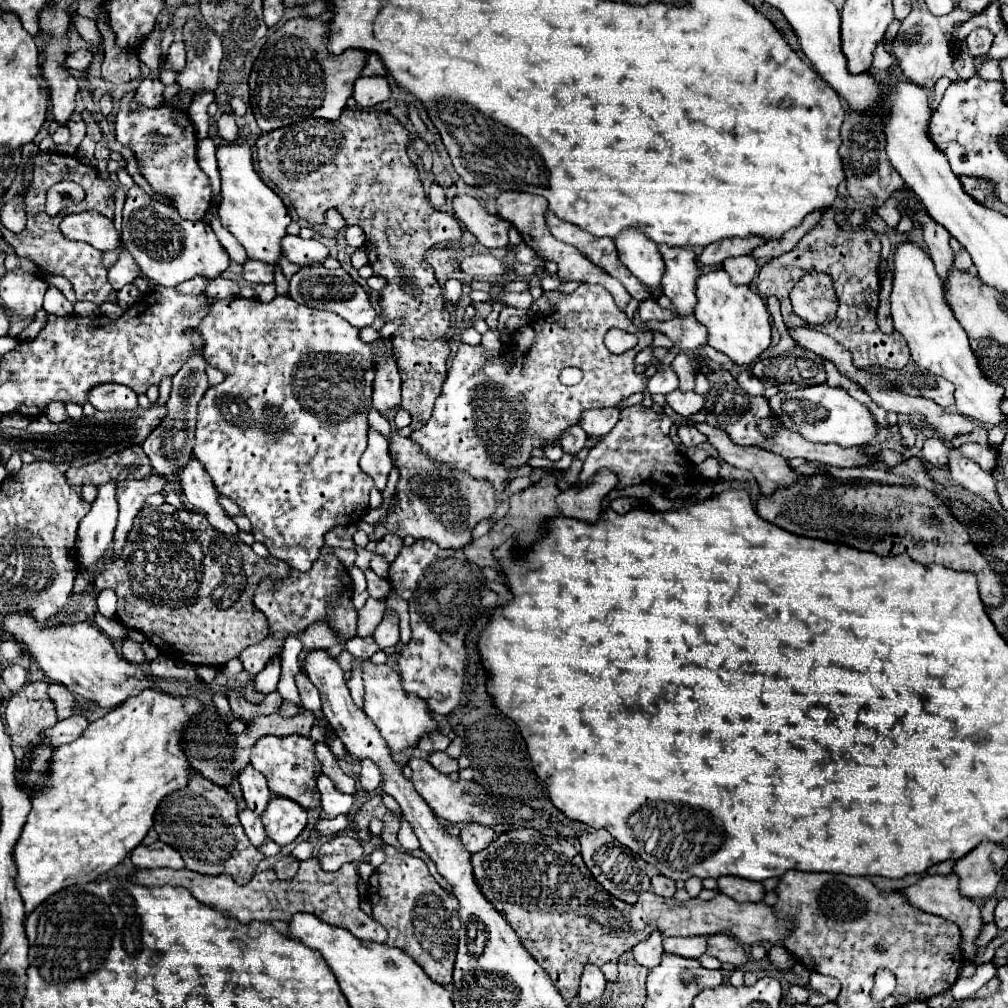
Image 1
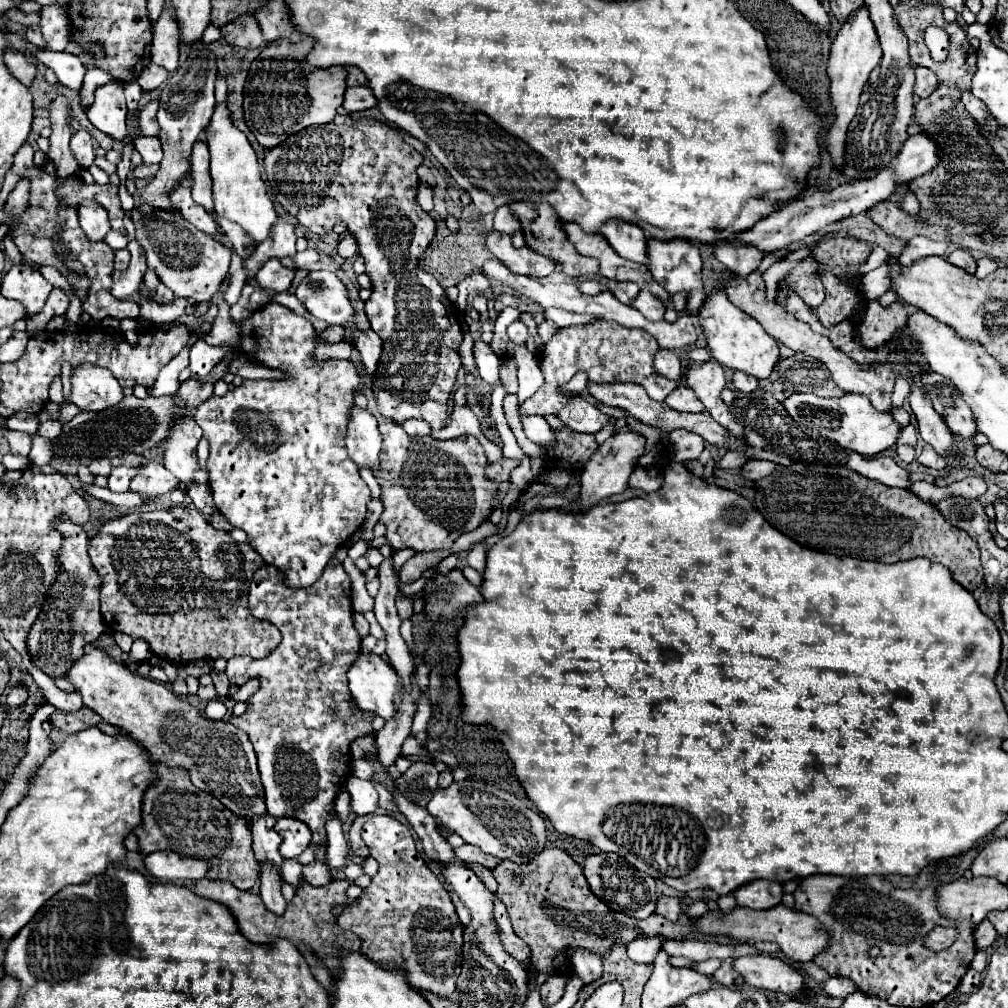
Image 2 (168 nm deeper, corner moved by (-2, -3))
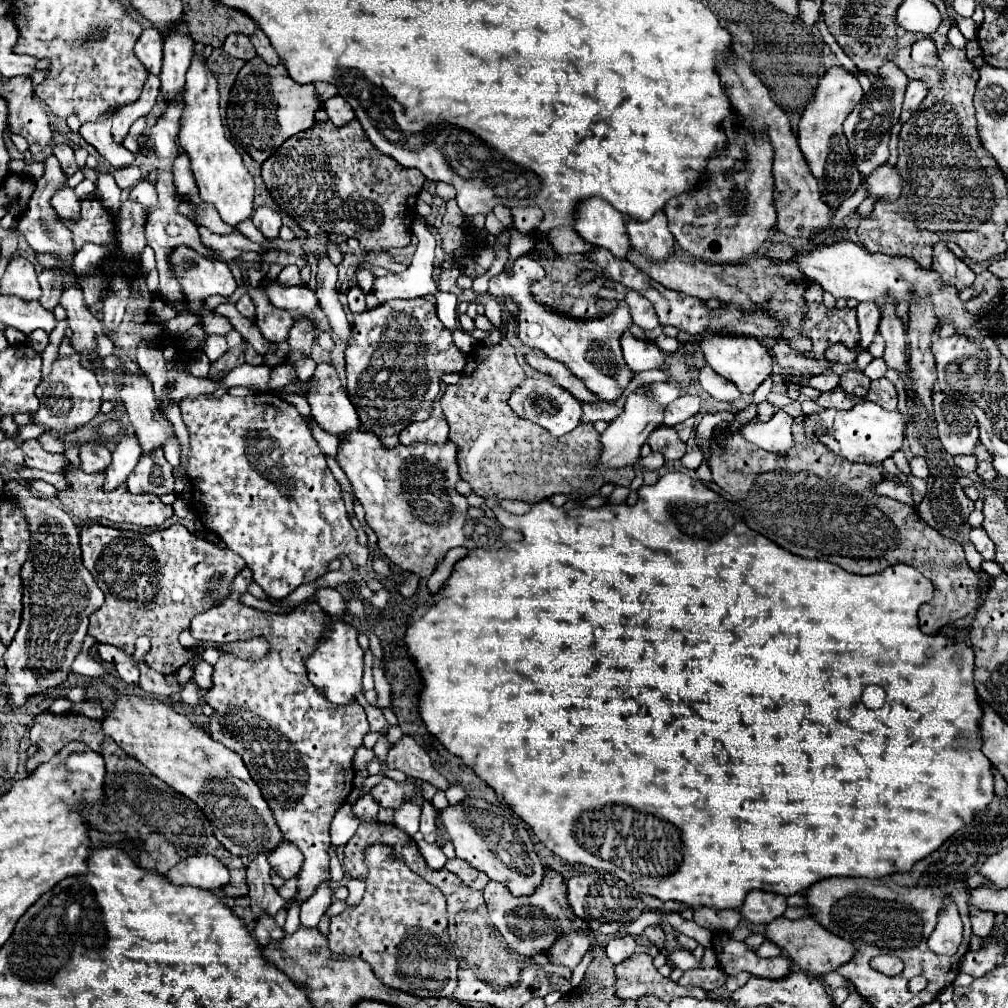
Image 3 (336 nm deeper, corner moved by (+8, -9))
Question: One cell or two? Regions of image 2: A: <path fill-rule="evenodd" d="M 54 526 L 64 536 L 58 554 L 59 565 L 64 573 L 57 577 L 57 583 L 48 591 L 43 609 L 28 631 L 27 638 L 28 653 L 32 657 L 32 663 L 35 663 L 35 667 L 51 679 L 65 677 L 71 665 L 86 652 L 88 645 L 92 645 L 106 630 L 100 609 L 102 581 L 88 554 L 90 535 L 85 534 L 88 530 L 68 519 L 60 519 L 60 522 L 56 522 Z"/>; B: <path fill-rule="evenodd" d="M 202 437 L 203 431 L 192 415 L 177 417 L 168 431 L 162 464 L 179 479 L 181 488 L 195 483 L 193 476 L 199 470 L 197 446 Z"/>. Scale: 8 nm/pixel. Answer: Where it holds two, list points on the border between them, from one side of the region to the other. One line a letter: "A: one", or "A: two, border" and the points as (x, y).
A: one
B: one

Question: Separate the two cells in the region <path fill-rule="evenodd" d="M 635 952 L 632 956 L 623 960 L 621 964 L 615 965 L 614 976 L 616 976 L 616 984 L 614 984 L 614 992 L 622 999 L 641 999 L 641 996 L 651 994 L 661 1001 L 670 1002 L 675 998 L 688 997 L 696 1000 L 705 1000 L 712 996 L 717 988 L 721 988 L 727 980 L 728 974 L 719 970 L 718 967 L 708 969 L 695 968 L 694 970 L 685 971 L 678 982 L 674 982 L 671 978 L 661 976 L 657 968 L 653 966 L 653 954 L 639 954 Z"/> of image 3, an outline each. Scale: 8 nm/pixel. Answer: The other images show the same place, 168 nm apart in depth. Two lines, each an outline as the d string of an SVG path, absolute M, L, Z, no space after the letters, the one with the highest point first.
M639 954L623 960L615 965L614 992L622 999L641 999L641 996L651 994L661 1001L670 1002L675 998L688 997L696 1000L705 1000L712 996L701 987L682 986L671 978L661 976L653 966L653 954Z
M718 967L708 969L695 968L694 970L685 971L678 983L682 986L701 987L706 992L713 994L717 988L721 988L727 980L728 974L719 970Z

